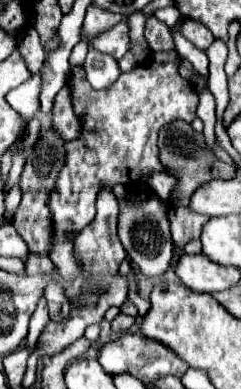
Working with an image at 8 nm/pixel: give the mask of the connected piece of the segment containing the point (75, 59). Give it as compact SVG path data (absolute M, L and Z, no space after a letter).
M80 41L77 43L71 52L72 54L69 59L71 67L80 65L82 66L87 56L88 50L89 46L86 42Z

